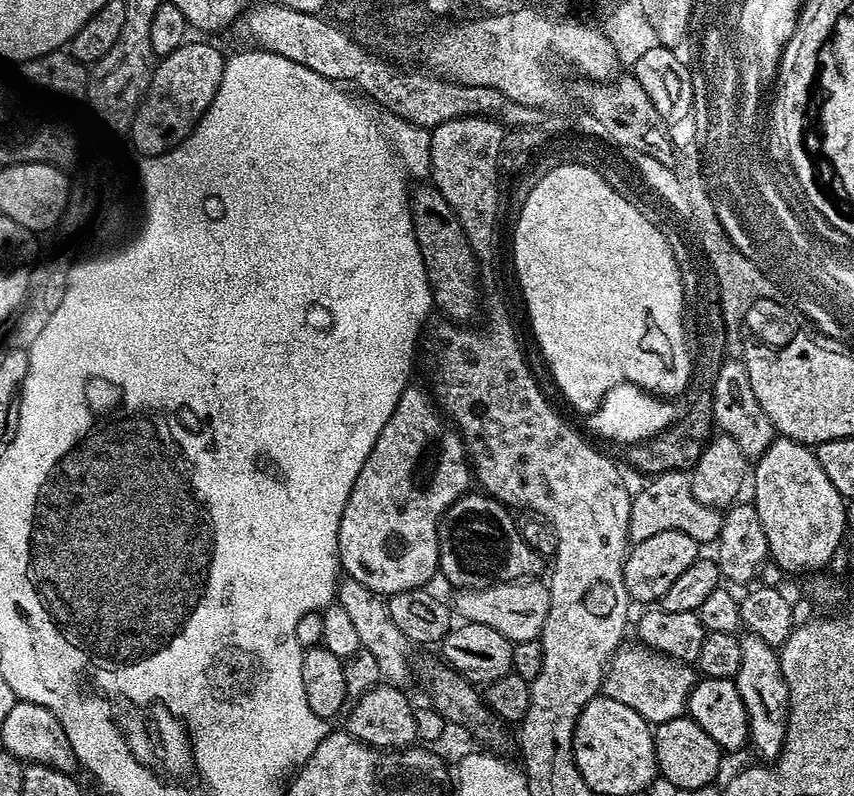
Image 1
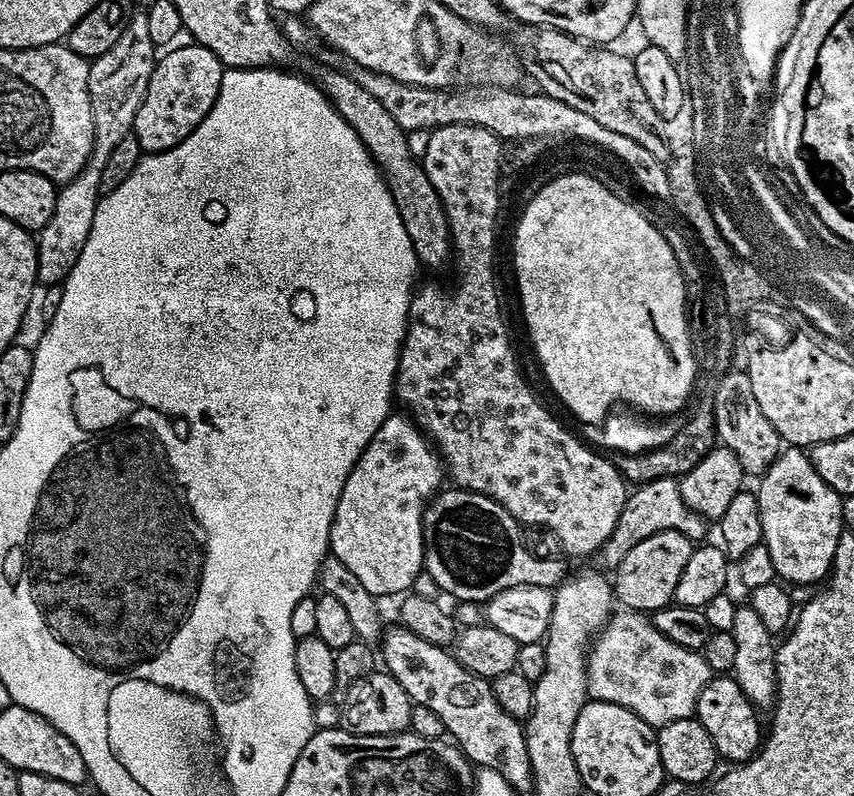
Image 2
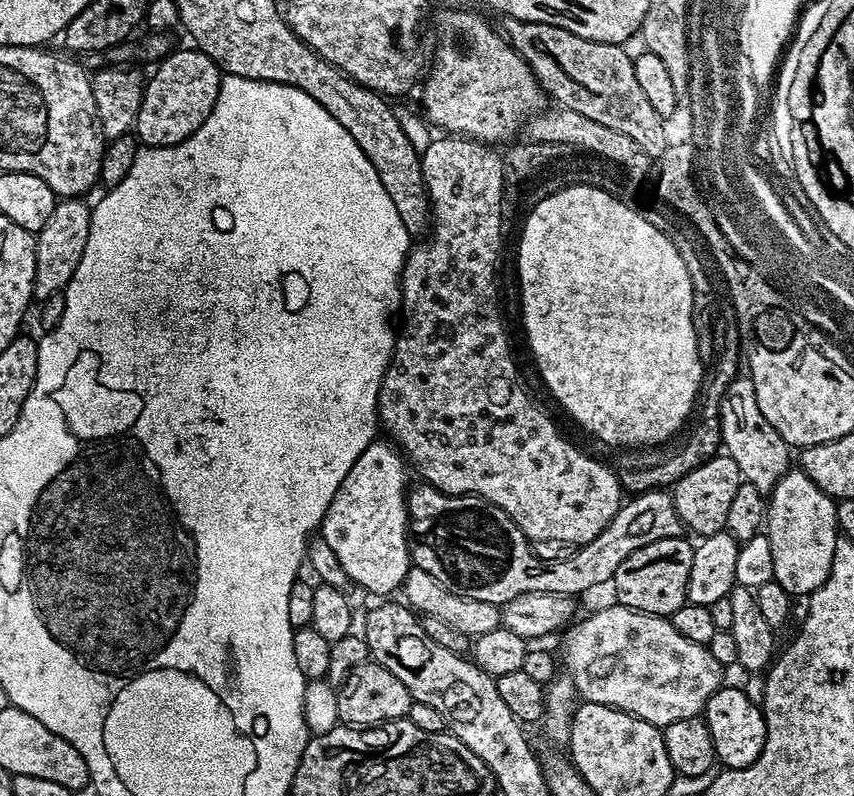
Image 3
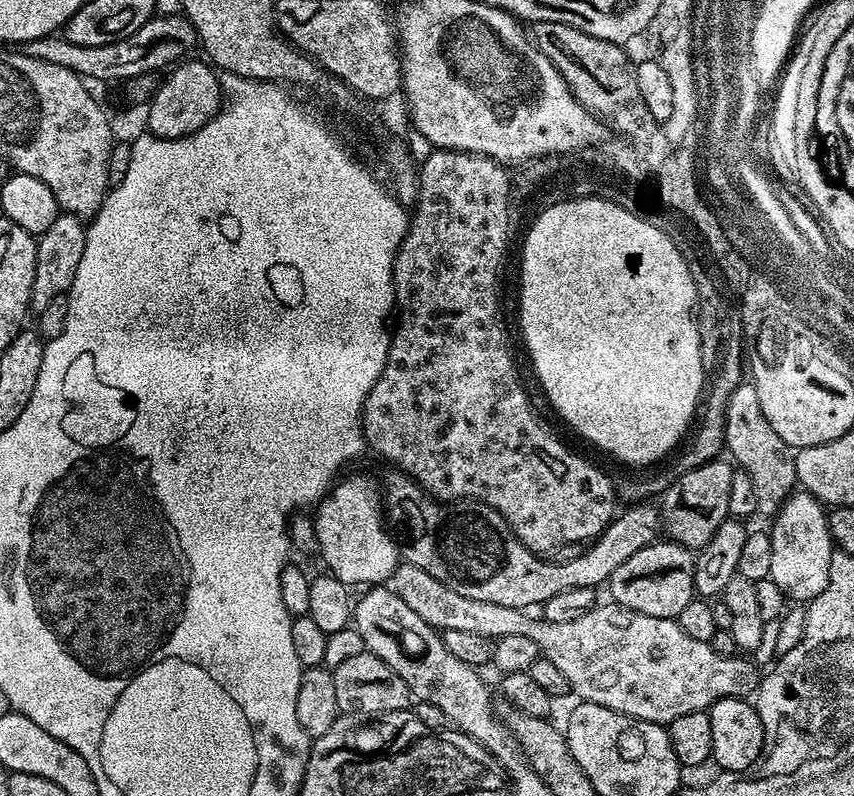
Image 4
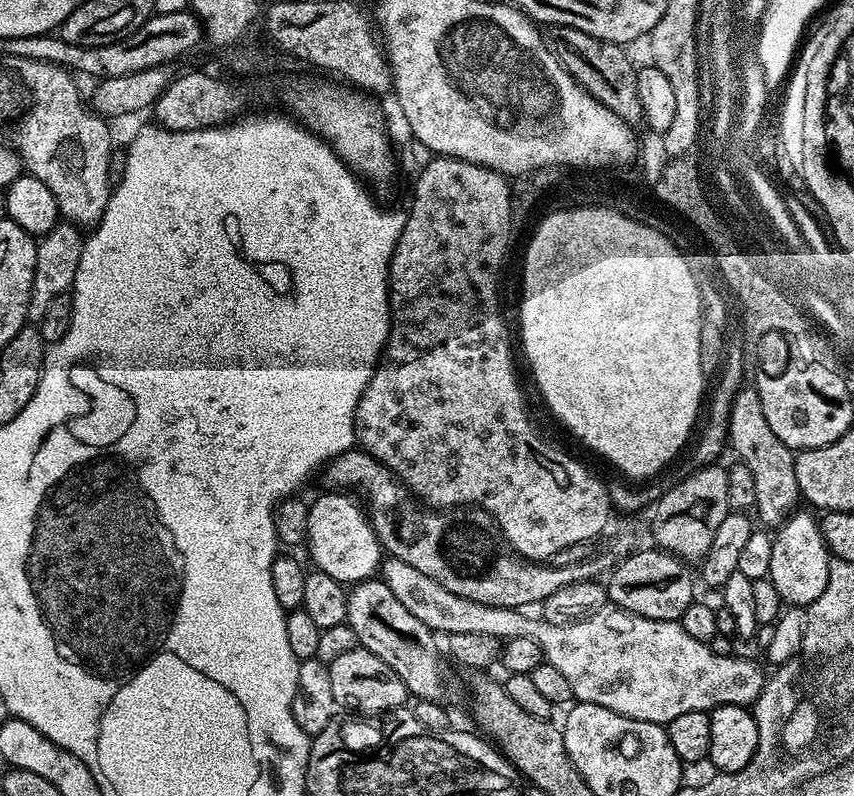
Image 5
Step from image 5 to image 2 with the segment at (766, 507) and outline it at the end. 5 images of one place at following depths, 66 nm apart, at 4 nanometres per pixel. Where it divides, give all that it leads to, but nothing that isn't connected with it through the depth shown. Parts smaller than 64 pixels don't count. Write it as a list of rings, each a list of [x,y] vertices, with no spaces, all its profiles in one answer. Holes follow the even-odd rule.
[[[730,370],[722,374],[717,384],[718,390],[715,398],[712,399],[712,405],[715,408],[716,435],[719,443],[730,449],[734,458],[738,458],[742,470],[749,477],[759,478],[782,451],[782,441],[778,430],[770,426],[766,414],[762,413],[762,408],[755,401],[747,371]]]

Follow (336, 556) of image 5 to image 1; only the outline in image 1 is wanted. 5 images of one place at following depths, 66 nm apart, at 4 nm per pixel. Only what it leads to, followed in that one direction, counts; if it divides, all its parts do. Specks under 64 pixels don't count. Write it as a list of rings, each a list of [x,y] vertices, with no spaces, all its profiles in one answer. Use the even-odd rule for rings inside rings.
[[[409,386],[405,388],[402,398],[398,398],[398,406],[394,406],[394,414],[390,414],[390,422],[382,426],[358,478],[354,482],[354,490],[350,490],[350,498],[346,502],[346,510],[342,510],[342,522],[338,526],[338,550],[340,551],[340,567],[351,579],[362,582],[369,590],[377,594],[391,594],[393,592],[405,592],[411,588],[425,587],[428,579],[437,575],[440,567],[440,539],[438,538],[438,526],[440,519],[448,511],[449,504],[455,502],[459,496],[473,487],[474,477],[470,471],[470,457],[464,446],[464,439],[447,419],[442,418],[442,412],[434,403],[433,397],[428,396],[420,388]]]

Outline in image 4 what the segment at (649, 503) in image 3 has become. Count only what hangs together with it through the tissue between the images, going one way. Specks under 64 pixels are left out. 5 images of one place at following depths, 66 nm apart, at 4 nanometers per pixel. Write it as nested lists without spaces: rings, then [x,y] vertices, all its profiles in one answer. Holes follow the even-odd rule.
[[[393,471],[393,476],[388,480],[388,489],[382,492],[382,508],[386,513],[386,527],[396,542],[399,555],[403,563],[419,566],[426,570],[426,574],[431,574],[433,578],[438,578],[450,590],[457,594],[462,594],[466,598],[478,598],[478,602],[495,602],[498,606],[510,606],[521,610],[532,610],[532,607],[542,606],[554,594],[562,594],[566,590],[575,588],[590,588],[593,590],[607,585],[609,578],[630,558],[630,554],[638,554],[647,544],[653,543],[657,539],[656,535],[661,535],[662,521],[659,511],[651,503],[636,502],[624,513],[613,519],[612,523],[595,537],[583,549],[580,557],[571,559],[570,562],[552,561],[549,558],[539,560],[526,545],[523,544],[521,537],[513,532],[512,527],[502,518],[502,514],[494,511],[489,504],[481,504],[478,500],[461,500],[455,505],[456,508],[449,514],[441,501],[427,495],[423,488],[412,479],[411,476],[405,476],[403,472]],[[444,524],[448,527],[448,532],[452,535],[452,553],[448,560],[452,563],[452,568],[448,565],[446,557],[440,553],[440,535],[444,532]]]

